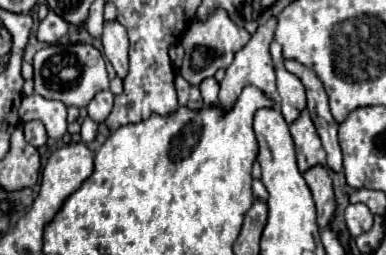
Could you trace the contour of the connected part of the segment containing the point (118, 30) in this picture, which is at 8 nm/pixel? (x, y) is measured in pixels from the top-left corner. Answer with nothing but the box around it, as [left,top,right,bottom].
[102,22,128,78]

